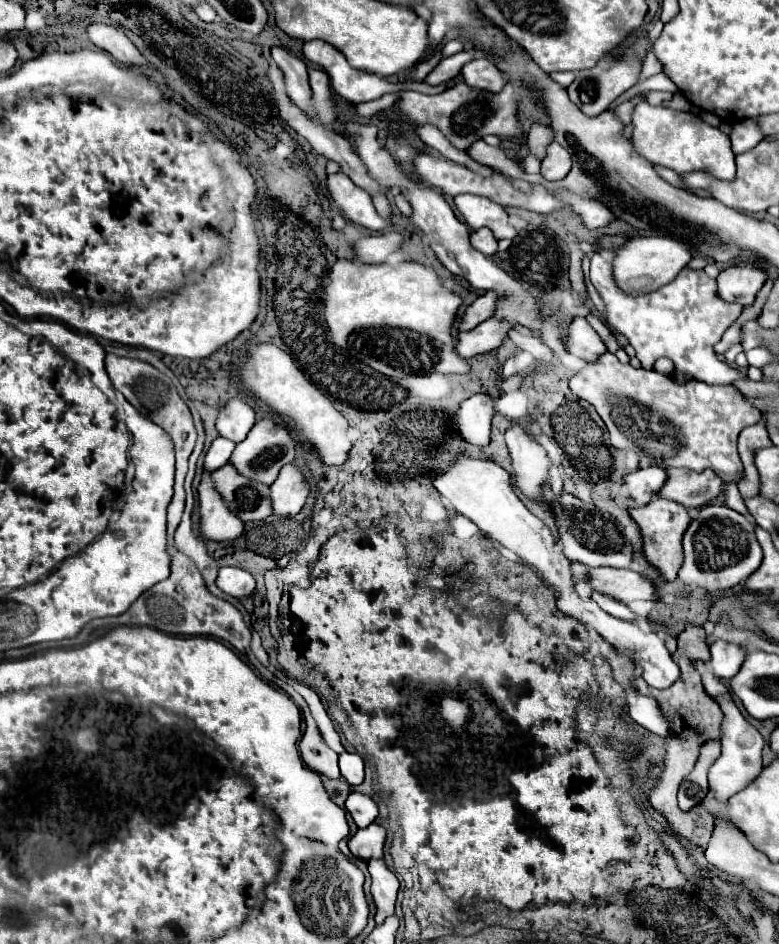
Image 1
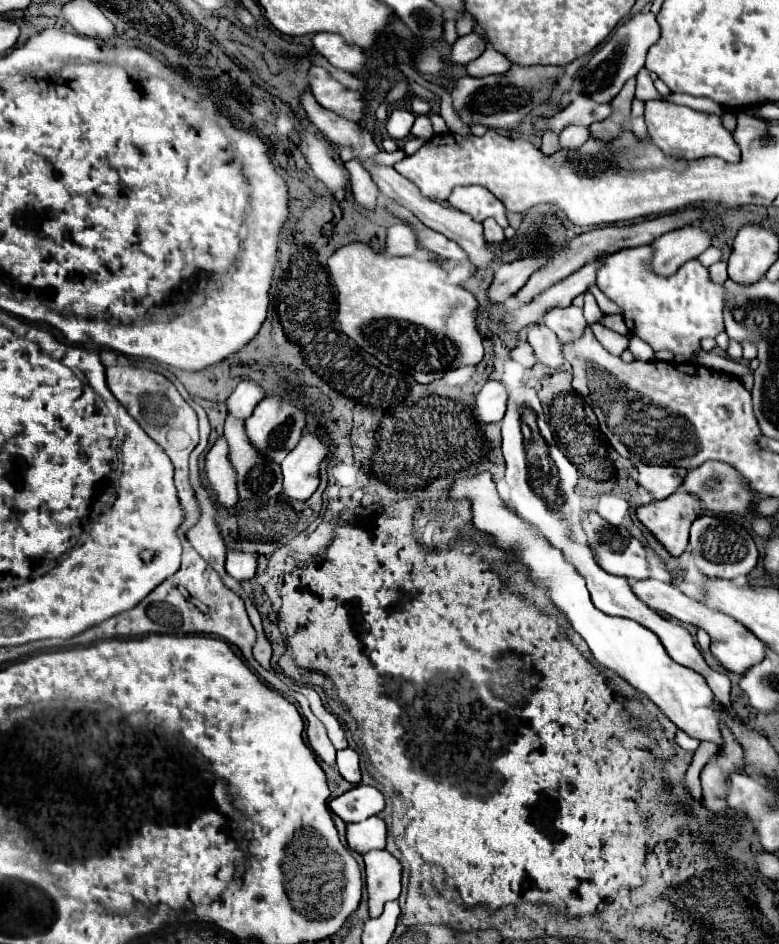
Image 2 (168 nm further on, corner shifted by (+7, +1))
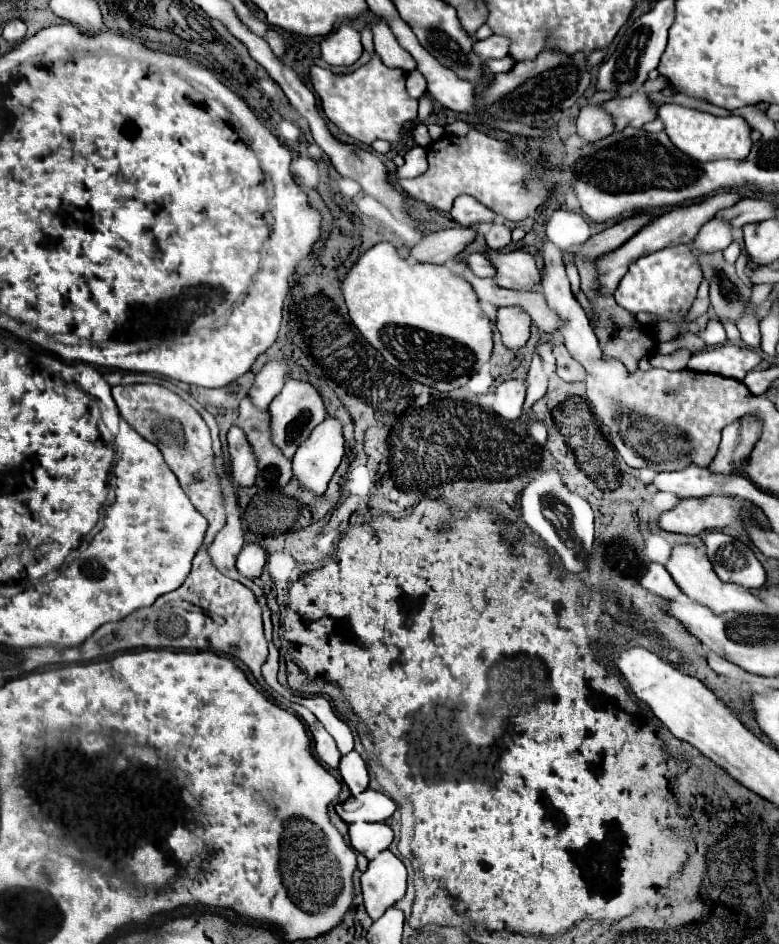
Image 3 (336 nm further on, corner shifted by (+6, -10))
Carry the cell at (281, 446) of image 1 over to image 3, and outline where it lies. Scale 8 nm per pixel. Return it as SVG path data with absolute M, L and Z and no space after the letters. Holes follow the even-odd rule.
M288 379L282 393L276 395L276 399L270 403L270 415L272 415L270 431L274 443L284 451L284 455L292 457L298 445L310 435L310 431L326 419L326 409L320 393L310 383L300 379Z

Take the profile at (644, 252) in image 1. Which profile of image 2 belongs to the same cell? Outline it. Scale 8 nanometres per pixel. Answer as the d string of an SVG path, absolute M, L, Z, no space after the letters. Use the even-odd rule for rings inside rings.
M683 226L671 230L651 242L653 248L651 270L659 276L671 276L685 262L697 258L709 246L711 246L711 234L701 228Z

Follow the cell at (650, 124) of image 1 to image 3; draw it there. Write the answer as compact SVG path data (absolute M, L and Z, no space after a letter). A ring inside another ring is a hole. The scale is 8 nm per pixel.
M662 105L658 117L664 121L664 131L684 151L688 157L696 161L716 161L716 159L744 159L750 153L752 127L744 117L714 117L710 113L702 113L696 109L688 109L682 105Z

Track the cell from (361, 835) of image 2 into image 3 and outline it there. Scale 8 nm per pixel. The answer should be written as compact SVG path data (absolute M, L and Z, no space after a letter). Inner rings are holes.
M352 823L348 825L352 847L372 861L392 843L392 829L386 823Z

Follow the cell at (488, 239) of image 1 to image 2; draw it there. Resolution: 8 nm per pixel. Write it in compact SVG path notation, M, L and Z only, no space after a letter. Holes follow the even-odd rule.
M487 218L483 222L483 238L487 244L499 244L503 242L503 228L495 220Z

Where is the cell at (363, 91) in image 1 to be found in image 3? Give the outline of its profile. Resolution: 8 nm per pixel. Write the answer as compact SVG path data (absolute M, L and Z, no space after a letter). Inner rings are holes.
M348 21L326 35L320 47L322 59L328 65L354 65L354 61L358 61L364 51L360 43L360 31L356 31Z

